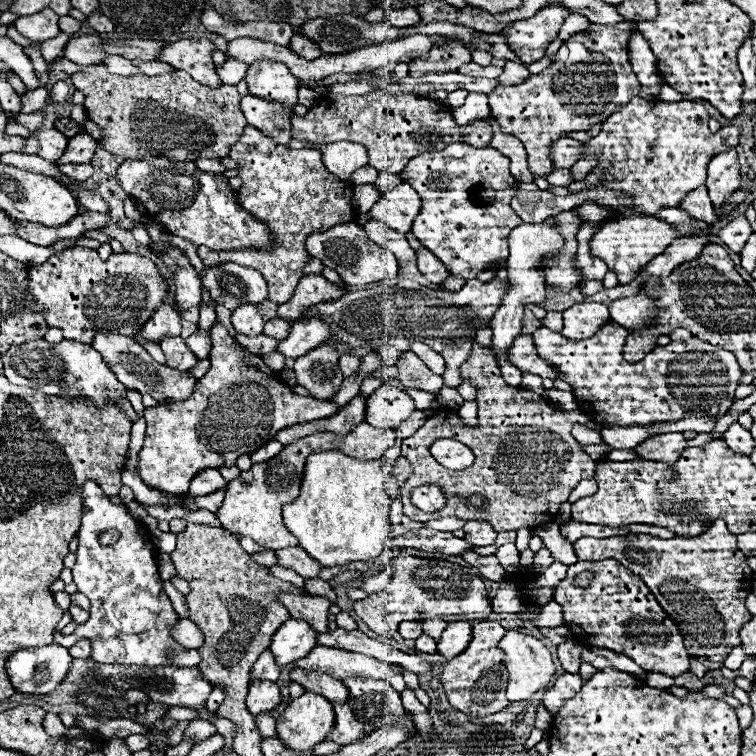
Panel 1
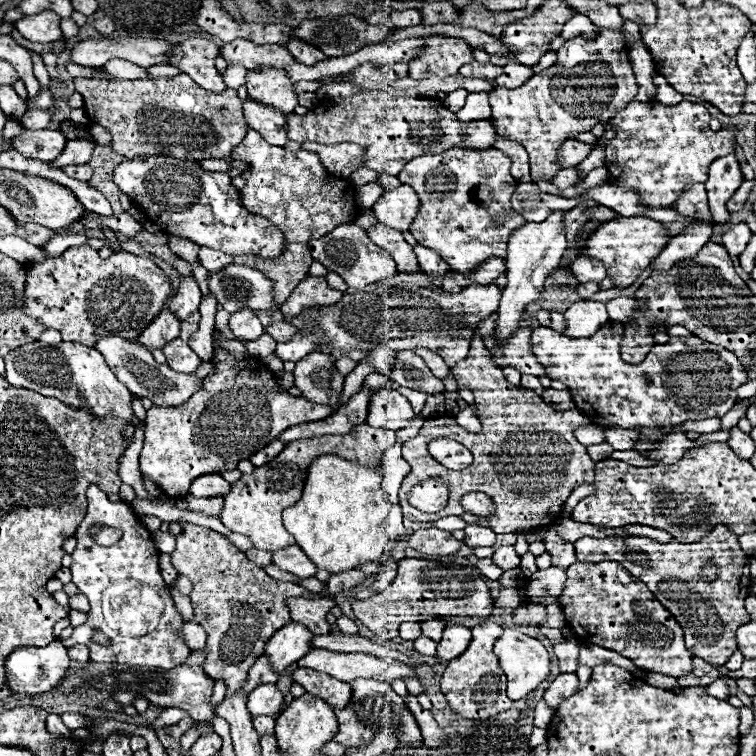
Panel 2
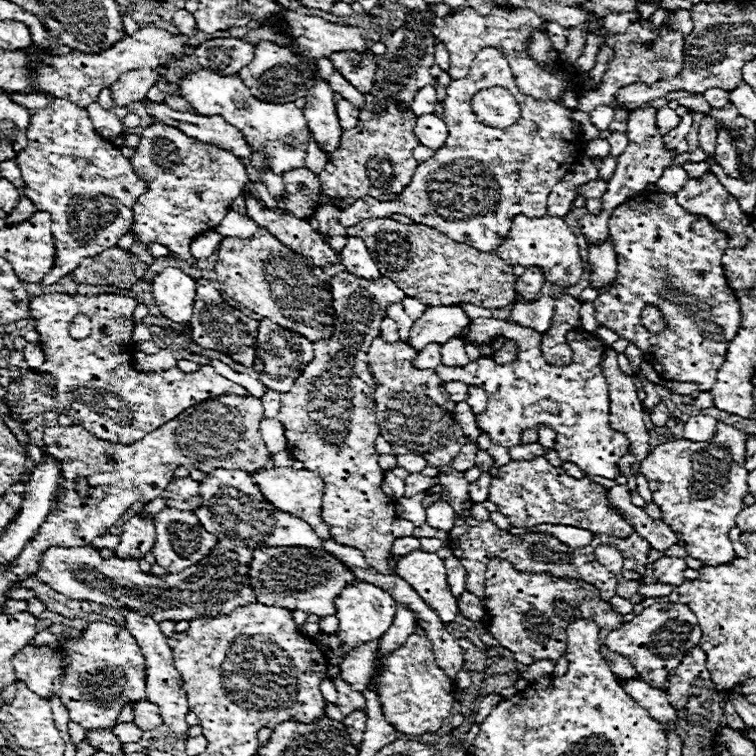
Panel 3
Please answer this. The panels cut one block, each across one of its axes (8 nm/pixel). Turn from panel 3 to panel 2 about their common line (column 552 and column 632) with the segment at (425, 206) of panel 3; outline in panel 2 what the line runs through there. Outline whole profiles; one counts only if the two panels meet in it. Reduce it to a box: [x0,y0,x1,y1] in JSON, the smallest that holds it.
[604,100,735,208]

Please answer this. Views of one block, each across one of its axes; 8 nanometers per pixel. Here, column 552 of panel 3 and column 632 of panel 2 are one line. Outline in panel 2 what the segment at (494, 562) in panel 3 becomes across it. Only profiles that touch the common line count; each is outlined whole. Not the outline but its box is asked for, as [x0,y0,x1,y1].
[560,562,692,676]

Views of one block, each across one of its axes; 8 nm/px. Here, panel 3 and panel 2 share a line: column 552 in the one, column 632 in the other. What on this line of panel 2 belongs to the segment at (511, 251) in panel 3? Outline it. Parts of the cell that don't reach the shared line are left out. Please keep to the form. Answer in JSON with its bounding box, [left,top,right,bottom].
[584,216,668,288]

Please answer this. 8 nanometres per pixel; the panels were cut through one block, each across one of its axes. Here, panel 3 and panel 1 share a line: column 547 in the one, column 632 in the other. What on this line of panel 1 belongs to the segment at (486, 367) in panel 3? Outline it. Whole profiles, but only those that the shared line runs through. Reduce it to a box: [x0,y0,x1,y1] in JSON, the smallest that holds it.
[534,322,742,426]

